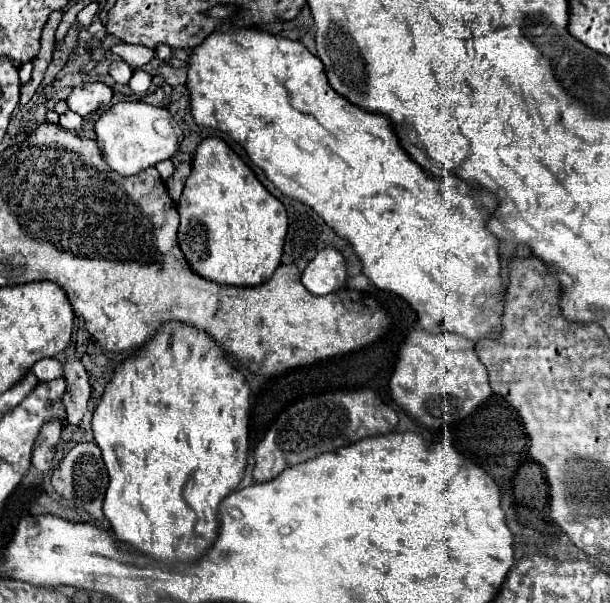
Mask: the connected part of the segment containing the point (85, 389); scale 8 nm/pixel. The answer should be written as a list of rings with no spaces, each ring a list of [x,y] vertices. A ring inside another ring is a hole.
[[[77,357],[67,359],[65,379],[67,379],[67,391],[65,391],[63,403],[65,403],[67,415],[69,415],[69,423],[77,425],[83,419],[87,405],[89,405],[89,399],[91,399],[89,375]]]

